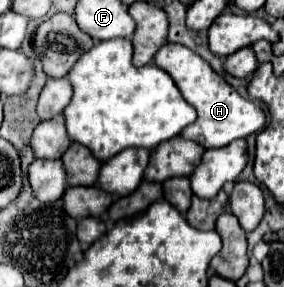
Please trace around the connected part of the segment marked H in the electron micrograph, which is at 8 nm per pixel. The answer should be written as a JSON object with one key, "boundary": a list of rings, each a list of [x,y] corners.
{"boundary":[[[164,44],[158,54],[154,56],[154,64],[162,70],[166,70],[172,80],[176,82],[178,90],[182,92],[184,100],[188,104],[192,104],[198,112],[198,118],[194,124],[186,126],[182,130],[182,138],[186,140],[194,140],[198,144],[202,144],[204,148],[222,148],[226,144],[230,144],[232,140],[238,138],[246,138],[254,132],[260,132],[266,124],[266,114],[264,110],[254,104],[252,100],[242,98],[220,74],[216,74],[210,64],[206,64],[206,60],[202,60],[202,56],[198,56],[194,50],[182,46],[182,44]]]}

